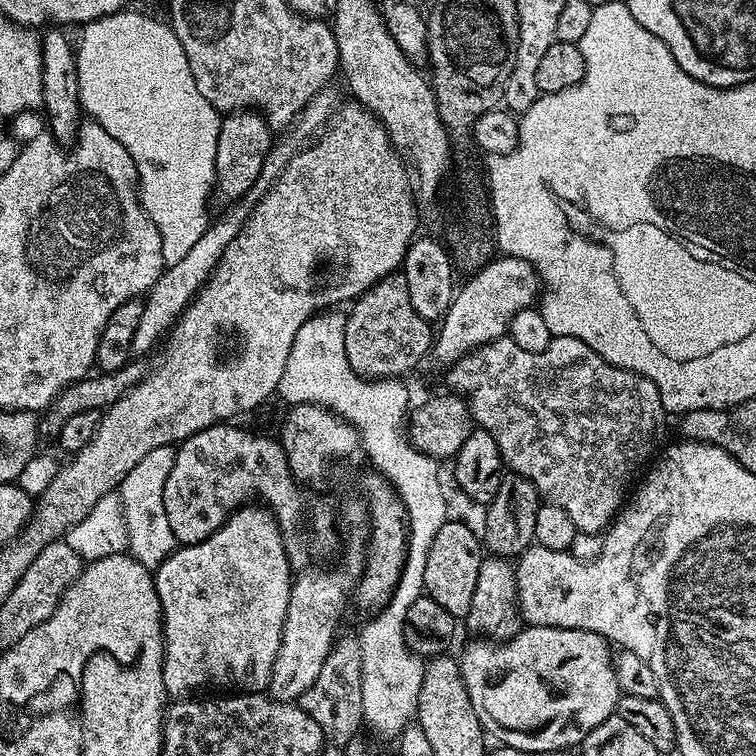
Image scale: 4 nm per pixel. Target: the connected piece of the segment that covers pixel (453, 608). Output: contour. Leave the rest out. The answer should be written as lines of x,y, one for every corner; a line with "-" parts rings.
455,518
445,520
442,530
434,534
434,542
430,542
430,554
426,554
424,592
453,616
464,618
474,597
481,559
482,540
477,529
475,532
470,525

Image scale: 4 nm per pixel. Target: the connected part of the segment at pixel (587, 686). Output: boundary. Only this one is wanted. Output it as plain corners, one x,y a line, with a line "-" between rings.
528,626
513,636
511,639
505,639
500,650
500,660
496,660
496,648
491,639
476,638
473,639
473,644
465,650
461,656
458,656
458,663
460,666
460,673
464,679
466,690
470,694
470,702
474,706
474,714
478,714
480,720
488,720
488,712
492,712
492,716
496,716
496,720
500,720
500,724
504,724
504,728
508,728
508,732
500,732
496,738
498,741
502,736
503,740
499,743
504,745
508,741
508,736
512,736
512,740
520,740
520,744
513,746
514,750
522,750
525,754
540,754
540,744
536,744
536,736
540,736
540,728
560,728
560,732
556,732
556,736
564,736
564,747
566,750
572,750
583,745
584,740
590,734
590,730
594,730
592,724
598,726
602,722
606,722
606,718
610,718
616,711
622,695
620,687
618,686
618,678
616,677
616,666
614,663
613,653
608,653
610,649
609,641
605,640
603,636
587,632
586,630
578,630
577,628
537,628
535,626

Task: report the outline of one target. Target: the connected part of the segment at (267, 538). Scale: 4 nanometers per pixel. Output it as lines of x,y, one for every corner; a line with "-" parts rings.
241,506
228,517
228,520
210,538
206,538
197,544
185,544
177,547
169,553
155,569
156,593
160,599
160,611
164,621
164,691
172,698
188,698
193,694
200,694
203,688
220,688
216,690
235,690
240,694
260,694
271,685
272,671
274,670
274,658
278,658
278,648
282,642
282,626
288,609
288,599
294,579
292,563
288,561
288,555
284,549
284,539
280,528
276,525
276,517
268,511
267,507
252,508
253,506

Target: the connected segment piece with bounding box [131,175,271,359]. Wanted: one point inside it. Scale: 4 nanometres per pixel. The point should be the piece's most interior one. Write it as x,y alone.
177,287

